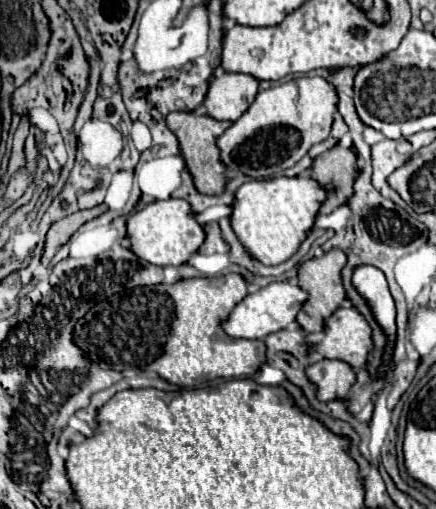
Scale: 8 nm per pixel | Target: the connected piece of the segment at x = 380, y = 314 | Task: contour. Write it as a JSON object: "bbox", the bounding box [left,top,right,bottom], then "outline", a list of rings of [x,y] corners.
{"bbox":[353,266,395,362],"outline":[[[361,266],[353,272],[353,284],[369,300],[377,322],[389,334],[387,354],[385,354],[385,362],[389,362],[393,340],[395,340],[395,304],[393,304],[385,274],[373,266]]]}

